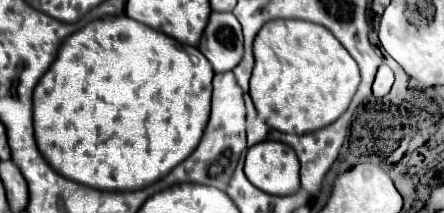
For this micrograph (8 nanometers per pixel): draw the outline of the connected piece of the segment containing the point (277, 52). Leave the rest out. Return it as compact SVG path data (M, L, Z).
M270 20L254 40L254 72L250 96L266 124L280 132L314 132L338 120L360 84L360 70L336 36L306 20Z

